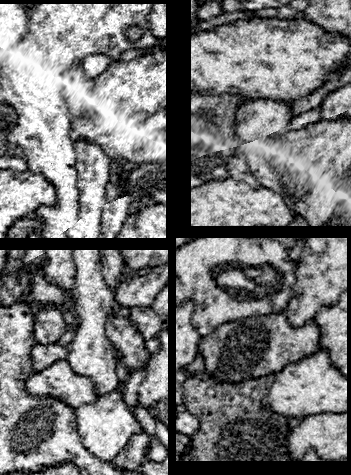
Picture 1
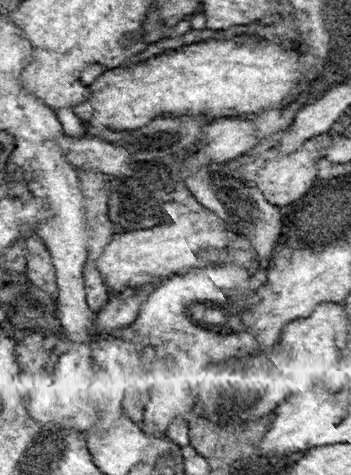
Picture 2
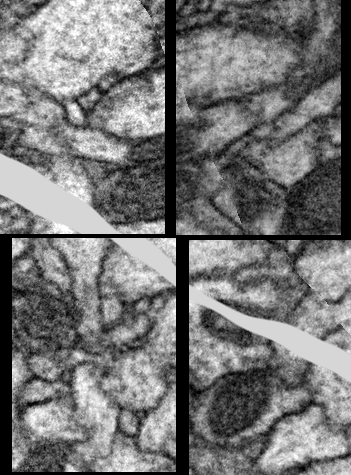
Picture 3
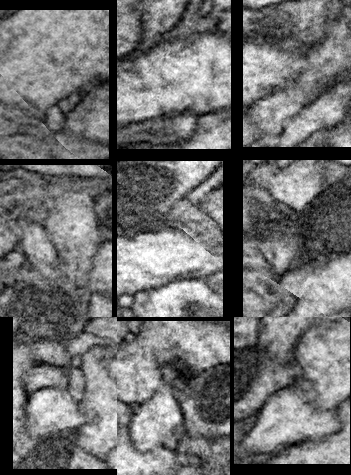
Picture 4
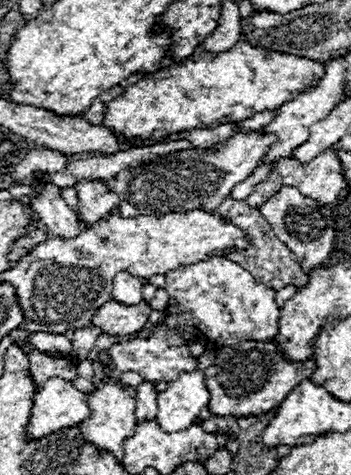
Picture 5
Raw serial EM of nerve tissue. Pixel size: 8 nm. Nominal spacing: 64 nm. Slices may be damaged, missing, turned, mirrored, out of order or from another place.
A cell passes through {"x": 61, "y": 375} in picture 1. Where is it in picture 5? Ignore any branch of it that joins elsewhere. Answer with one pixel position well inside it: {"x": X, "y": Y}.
{"x": 58, "y": 405}

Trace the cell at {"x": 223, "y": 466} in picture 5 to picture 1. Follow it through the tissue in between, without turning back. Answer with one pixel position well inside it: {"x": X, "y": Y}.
{"x": 184, "y": 424}

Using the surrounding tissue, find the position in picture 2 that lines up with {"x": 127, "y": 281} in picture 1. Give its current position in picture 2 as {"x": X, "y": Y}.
{"x": 110, "y": 299}

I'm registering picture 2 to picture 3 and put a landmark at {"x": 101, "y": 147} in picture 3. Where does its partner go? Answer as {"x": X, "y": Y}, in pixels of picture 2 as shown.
{"x": 98, "y": 158}

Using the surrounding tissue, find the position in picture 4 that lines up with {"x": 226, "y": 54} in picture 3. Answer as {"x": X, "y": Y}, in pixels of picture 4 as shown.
{"x": 225, "y": 60}

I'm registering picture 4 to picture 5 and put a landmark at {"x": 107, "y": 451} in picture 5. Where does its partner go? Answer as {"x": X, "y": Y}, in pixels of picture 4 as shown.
{"x": 96, "y": 462}

